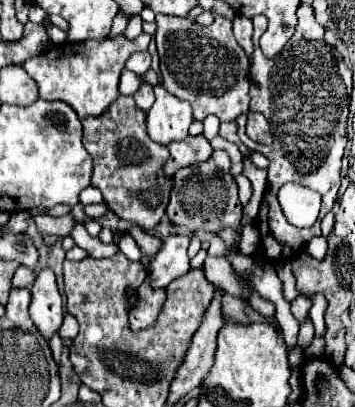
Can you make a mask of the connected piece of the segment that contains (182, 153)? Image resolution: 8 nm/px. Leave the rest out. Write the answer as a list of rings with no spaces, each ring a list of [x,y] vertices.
[[[204,134],[198,136],[186,136],[184,140],[174,140],[168,144],[170,158],[164,164],[164,174],[171,178],[176,170],[182,166],[188,166],[192,162],[204,162],[212,154],[210,140]]]

